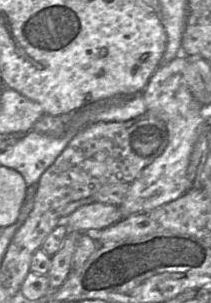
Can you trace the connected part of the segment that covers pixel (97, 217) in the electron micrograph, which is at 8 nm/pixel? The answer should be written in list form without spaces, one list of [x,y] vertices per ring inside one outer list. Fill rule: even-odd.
[[[92,203],[76,209],[65,219],[62,218],[68,230],[86,233],[89,231],[99,231],[111,226],[122,219],[122,214],[118,206]]]

